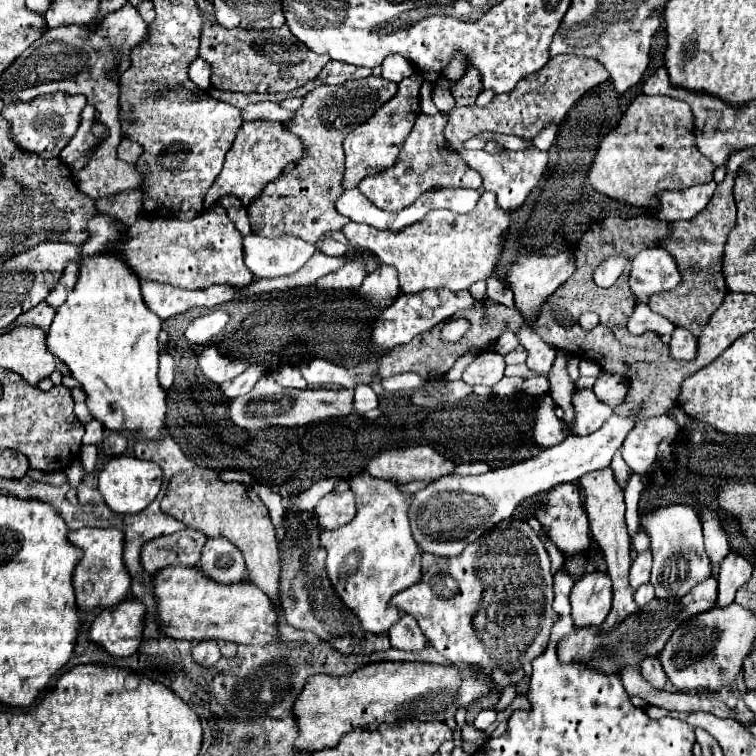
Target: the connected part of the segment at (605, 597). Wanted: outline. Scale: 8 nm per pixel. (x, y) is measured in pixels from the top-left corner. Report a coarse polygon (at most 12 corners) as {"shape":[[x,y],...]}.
{"shape":[[583,575],[571,591],[575,627],[597,629],[611,609],[611,577]]}

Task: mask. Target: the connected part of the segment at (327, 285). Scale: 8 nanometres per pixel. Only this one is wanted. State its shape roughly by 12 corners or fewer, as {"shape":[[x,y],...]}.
{"shape":[[359,263],[323,275],[319,289],[355,289],[365,279]]}

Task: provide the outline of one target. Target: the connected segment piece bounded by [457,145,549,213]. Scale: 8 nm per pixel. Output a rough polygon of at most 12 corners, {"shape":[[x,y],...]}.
{"shape":[[535,145],[457,152],[483,177],[497,207],[517,211],[547,169]]}

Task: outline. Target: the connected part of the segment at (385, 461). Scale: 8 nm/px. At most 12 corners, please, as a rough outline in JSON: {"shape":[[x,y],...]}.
{"shape":[[425,445],[381,451],[367,473],[399,483],[437,479],[455,465]]}

